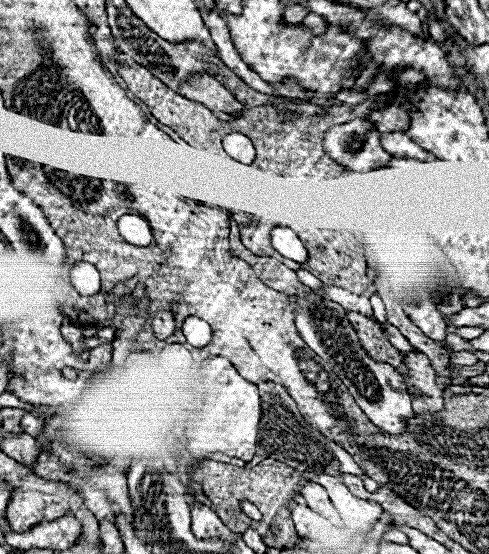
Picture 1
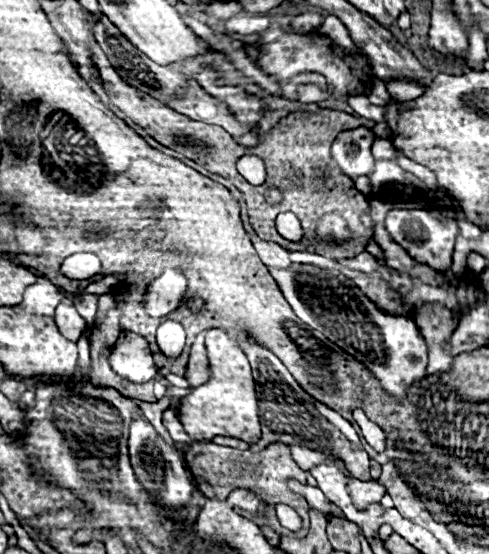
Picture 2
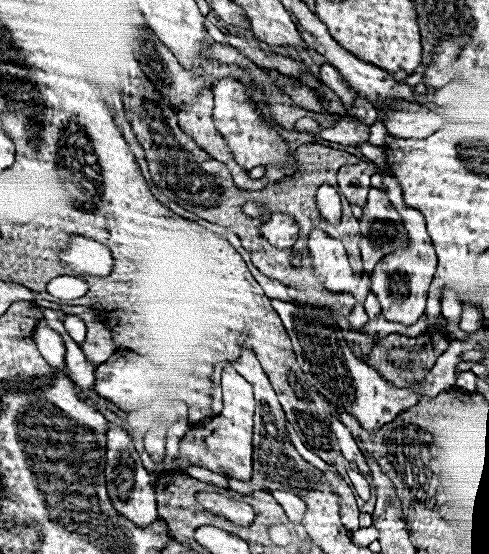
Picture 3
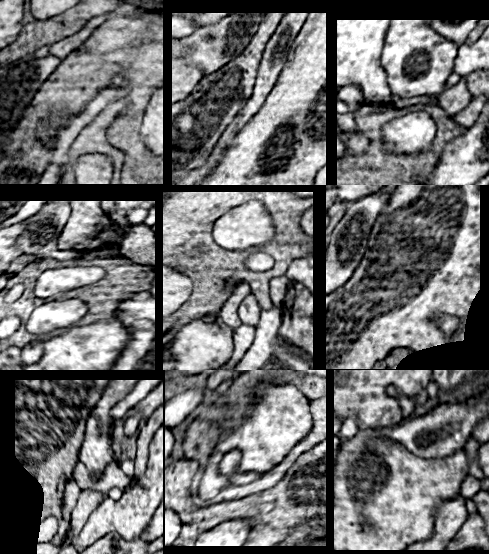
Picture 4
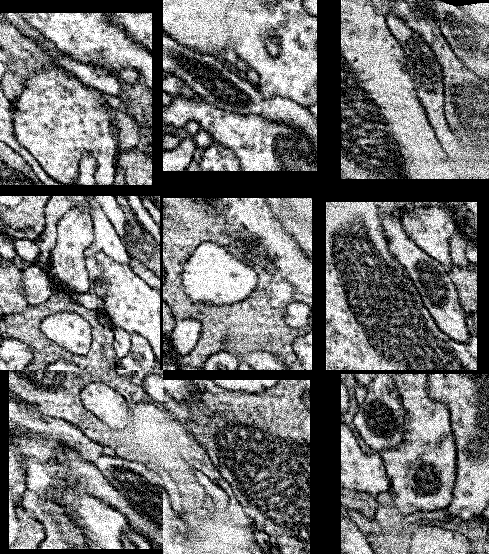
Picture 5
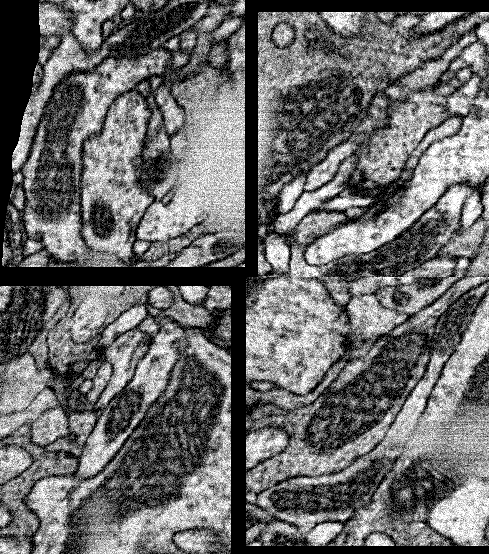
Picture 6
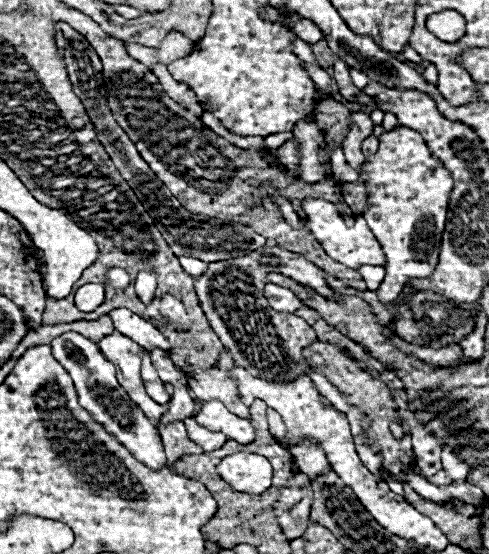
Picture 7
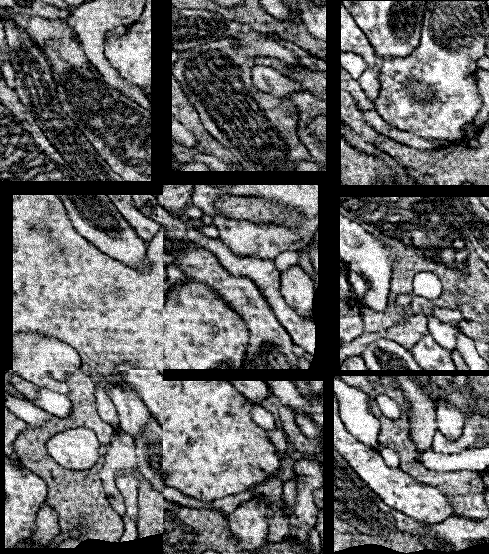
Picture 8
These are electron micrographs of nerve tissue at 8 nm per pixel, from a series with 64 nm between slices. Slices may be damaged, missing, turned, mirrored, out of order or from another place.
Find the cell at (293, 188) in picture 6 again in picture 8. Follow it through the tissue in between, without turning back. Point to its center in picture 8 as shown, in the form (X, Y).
(450, 420)

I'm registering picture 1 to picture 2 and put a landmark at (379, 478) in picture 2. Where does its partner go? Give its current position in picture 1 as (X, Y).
(375, 492)

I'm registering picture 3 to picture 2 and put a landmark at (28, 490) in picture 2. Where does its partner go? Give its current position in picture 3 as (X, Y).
(0, 510)

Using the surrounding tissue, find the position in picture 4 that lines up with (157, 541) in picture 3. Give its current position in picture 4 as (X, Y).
(137, 314)

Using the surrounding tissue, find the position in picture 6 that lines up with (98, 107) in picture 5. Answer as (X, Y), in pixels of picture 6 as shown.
(252, 312)

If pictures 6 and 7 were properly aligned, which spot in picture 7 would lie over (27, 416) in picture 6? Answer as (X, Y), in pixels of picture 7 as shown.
(228, 420)

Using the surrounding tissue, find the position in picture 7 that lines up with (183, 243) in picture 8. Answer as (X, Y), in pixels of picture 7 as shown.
(401, 88)

